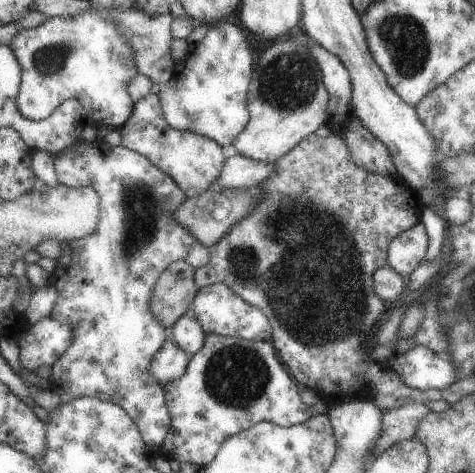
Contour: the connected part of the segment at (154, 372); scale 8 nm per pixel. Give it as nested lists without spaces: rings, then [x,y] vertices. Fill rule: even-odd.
[[[168,336],[147,366],[148,372],[163,388],[167,382],[172,382],[184,374],[190,359],[189,354]]]

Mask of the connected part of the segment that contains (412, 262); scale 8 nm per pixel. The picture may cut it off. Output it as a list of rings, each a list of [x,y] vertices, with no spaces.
[[[418,221],[395,236],[388,245],[387,264],[406,280],[424,260],[429,245],[425,226]]]

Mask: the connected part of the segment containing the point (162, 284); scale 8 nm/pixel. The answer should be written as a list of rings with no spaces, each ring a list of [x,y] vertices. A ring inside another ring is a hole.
[[[184,259],[172,262],[153,286],[149,309],[167,331],[191,307],[199,288],[195,283],[196,269]]]

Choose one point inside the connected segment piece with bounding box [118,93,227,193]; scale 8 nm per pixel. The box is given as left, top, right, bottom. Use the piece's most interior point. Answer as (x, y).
(194, 162)

